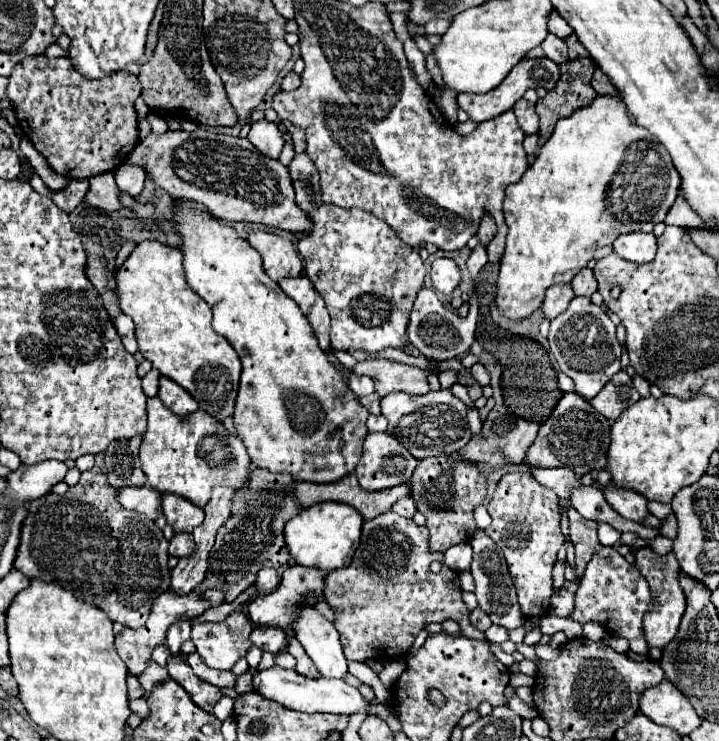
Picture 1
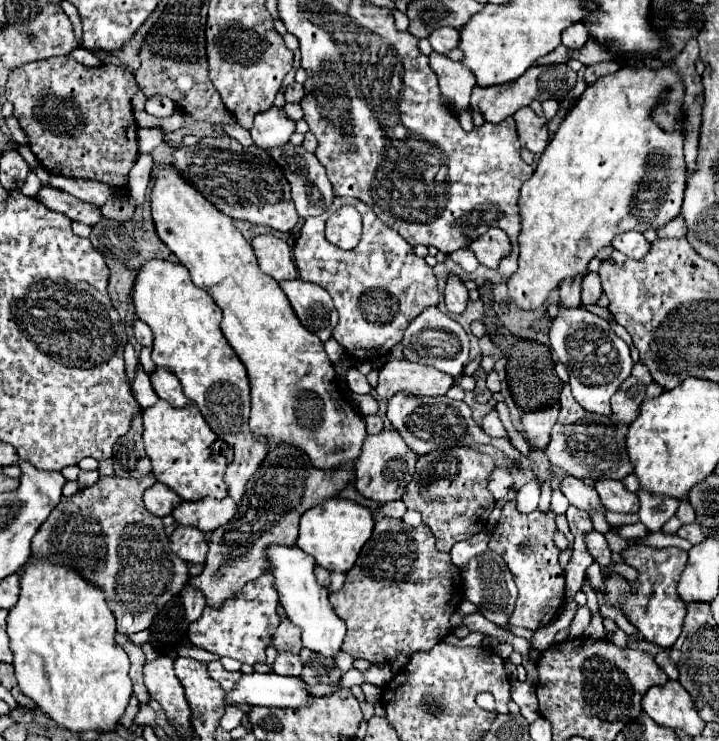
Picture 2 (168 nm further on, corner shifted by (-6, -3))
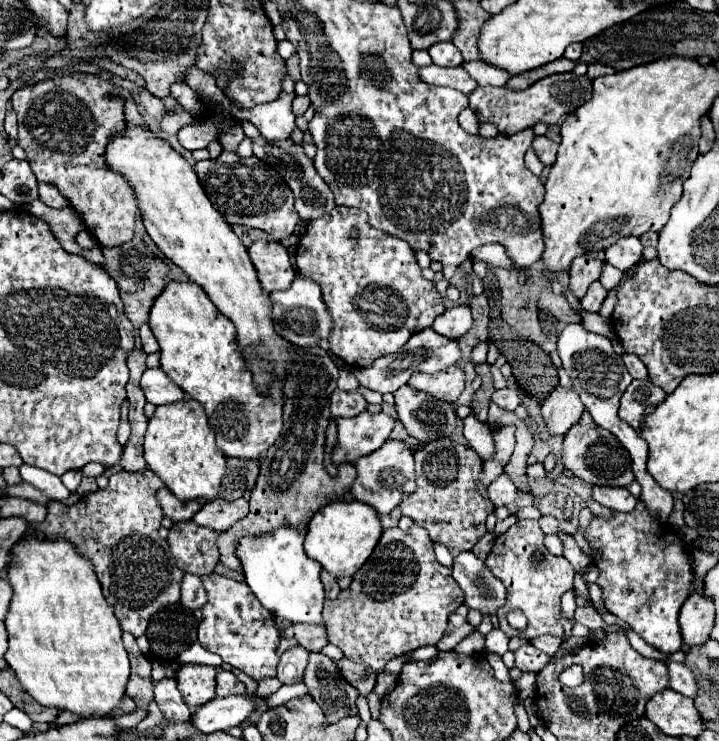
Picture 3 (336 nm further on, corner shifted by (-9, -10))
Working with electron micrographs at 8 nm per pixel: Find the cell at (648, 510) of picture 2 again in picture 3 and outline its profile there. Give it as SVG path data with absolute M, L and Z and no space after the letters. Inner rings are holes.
M569 324L561 336L559 336L559 342L557 342L557 352L561 356L561 362L563 362L563 368L569 372L569 378L573 382L573 388L577 390L577 394L581 396L581 402L583 406L587 408L587 412L593 416L593 420L613 432L617 436L617 440L627 448L629 456L631 456L631 468L633 468L633 474L635 474L635 480L641 484L643 488L643 494L641 494L641 500L647 504L649 512L653 518L657 518L659 522L667 522L669 520L669 514L673 510L673 496L669 490L661 488L655 478L647 472L647 442L641 438L641 434L631 428L627 422L623 422L619 416L617 416L617 408L619 408L619 400L621 400L621 394L627 390L627 386L631 384L631 374L627 372L623 360L619 354L615 354L609 338L605 336L599 336L599 334L593 334L589 330L585 330L583 324Z

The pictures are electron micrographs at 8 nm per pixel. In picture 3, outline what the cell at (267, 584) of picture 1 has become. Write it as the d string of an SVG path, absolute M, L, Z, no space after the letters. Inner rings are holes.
M215 572L203 576L201 580L207 592L207 604L199 608L197 632L201 646L209 652L219 654L223 662L229 662L233 668L239 668L257 682L261 678L275 676L275 668L279 662L277 646L281 636L275 628L273 614L261 606L247 584L219 576Z

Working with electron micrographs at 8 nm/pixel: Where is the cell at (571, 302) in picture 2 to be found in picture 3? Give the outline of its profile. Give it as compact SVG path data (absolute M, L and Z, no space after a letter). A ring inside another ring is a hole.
M577 256L573 262L571 262L571 280L569 280L569 288L573 290L573 294L577 298L585 296L587 288L591 286L591 282L599 280L601 276L601 270L603 270L603 260L597 260L595 256Z

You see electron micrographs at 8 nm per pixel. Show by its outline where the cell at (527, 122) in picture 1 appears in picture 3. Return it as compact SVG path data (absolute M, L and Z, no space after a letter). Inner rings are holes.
M547 136L533 138L533 148L535 148L535 154L539 156L539 160L541 160L545 166L551 166L551 164L555 164L557 144L555 144L553 140L549 140Z

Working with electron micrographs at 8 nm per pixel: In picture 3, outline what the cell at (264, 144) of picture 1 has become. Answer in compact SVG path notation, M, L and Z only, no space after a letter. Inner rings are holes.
M281 92L277 100L269 104L255 106L251 110L245 110L235 100L231 100L231 118L243 122L251 122L257 126L261 136L265 140L287 140L295 128L295 116L291 112L291 102L295 94Z

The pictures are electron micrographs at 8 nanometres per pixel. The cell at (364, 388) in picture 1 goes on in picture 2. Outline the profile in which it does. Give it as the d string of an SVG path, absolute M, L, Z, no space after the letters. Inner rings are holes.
M350 369L348 375L346 375L346 381L348 381L348 387L352 393L360 393L360 395L366 395L372 391L370 383L366 381L366 377L358 371L358 369Z

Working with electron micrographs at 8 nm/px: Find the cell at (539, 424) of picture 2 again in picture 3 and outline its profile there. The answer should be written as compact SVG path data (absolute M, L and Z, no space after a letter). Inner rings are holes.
M557 386L543 402L541 414L551 434L565 434L583 414L585 406L581 404L573 388Z

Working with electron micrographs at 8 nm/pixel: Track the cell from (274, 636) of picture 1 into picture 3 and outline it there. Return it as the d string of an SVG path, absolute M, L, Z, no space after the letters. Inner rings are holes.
M291 624L283 636L295 638L309 652L319 652L327 644L325 624Z

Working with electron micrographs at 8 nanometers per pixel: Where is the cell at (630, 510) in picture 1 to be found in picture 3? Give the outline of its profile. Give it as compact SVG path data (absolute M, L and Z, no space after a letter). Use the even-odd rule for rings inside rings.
M593 486L593 500L617 512L631 512L639 502L627 488L611 488L611 486Z

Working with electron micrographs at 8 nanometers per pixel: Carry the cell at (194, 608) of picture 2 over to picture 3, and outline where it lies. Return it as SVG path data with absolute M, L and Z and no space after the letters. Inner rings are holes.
M185 574L181 582L181 604L185 608L195 610L197 606L201 606L201 602L205 602L205 590L201 588L201 578L193 574Z

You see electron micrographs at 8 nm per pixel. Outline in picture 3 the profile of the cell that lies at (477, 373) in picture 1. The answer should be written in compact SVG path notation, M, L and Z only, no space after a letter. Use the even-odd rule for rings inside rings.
M503 388L503 390L495 390L495 392L493 392L493 402L495 402L499 408L503 408L503 410L513 412L513 410L521 404L521 396L519 396L519 392L513 390L513 388Z

